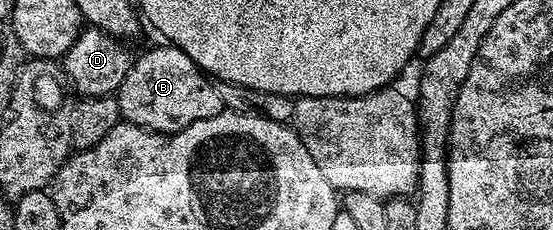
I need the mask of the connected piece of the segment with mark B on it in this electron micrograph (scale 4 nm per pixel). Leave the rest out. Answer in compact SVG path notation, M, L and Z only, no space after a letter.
M163 46L152 47L133 58L130 73L126 73L126 81L122 81L116 95L121 120L145 127L147 131L171 133L225 110L216 83L200 70L200 66L182 49Z

